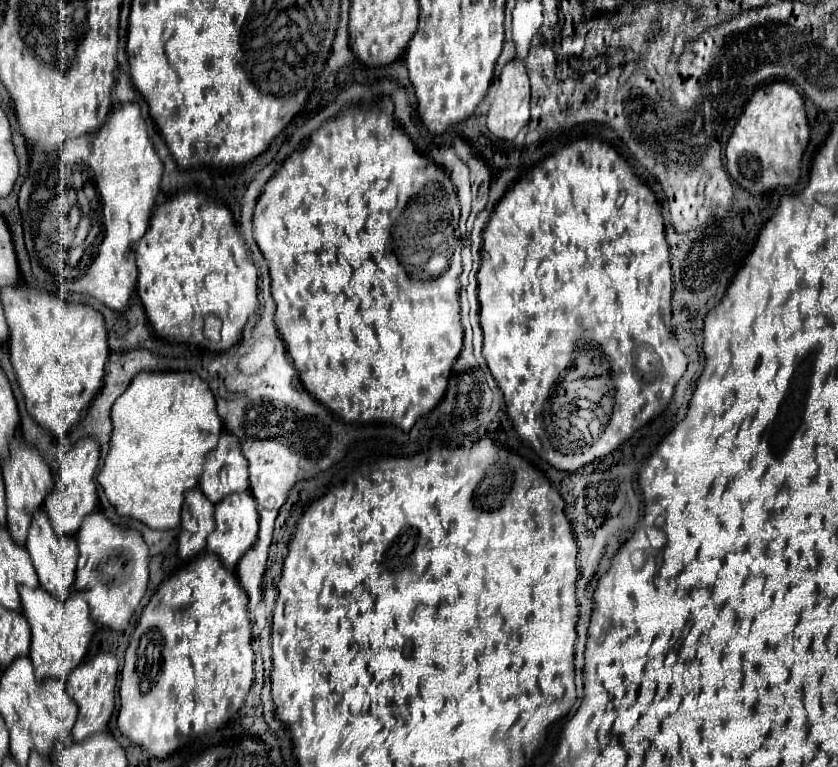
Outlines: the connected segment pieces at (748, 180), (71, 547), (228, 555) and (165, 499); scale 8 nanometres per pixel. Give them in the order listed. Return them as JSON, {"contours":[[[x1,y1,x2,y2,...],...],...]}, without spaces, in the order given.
{"contours":[[[770,82,758,88,744,106,726,144,726,168,734,182,750,194,792,186,800,180,800,158,808,138,810,128,802,96,790,82]],[[36,510,34,514,34,522,30,526,30,534,26,540,26,548,32,556,34,568,38,572,40,578,40,586,44,590,48,590,50,594,54,594,58,600,66,600,66,596,72,592,72,584,74,584,74,572,76,572,76,560,78,560,78,544,76,544,76,536,70,538,60,538,56,534,56,530,52,528,50,516,46,514,46,510]],[[250,492,240,494,228,494,224,500,216,504,214,512,214,532,208,536,208,552,214,552,222,558,224,566,234,570,242,554,256,542,258,534,258,514,256,514,256,502]],[[142,370,132,378,126,394,122,394,122,398,114,404,112,422,114,430,110,450,104,468,98,474,98,482,104,486,108,500,114,504,118,514,132,516,154,530,178,528,184,492,198,484,204,470,206,450,216,446,218,434,222,432,222,420,216,412,216,402,208,384,194,372]]]}

